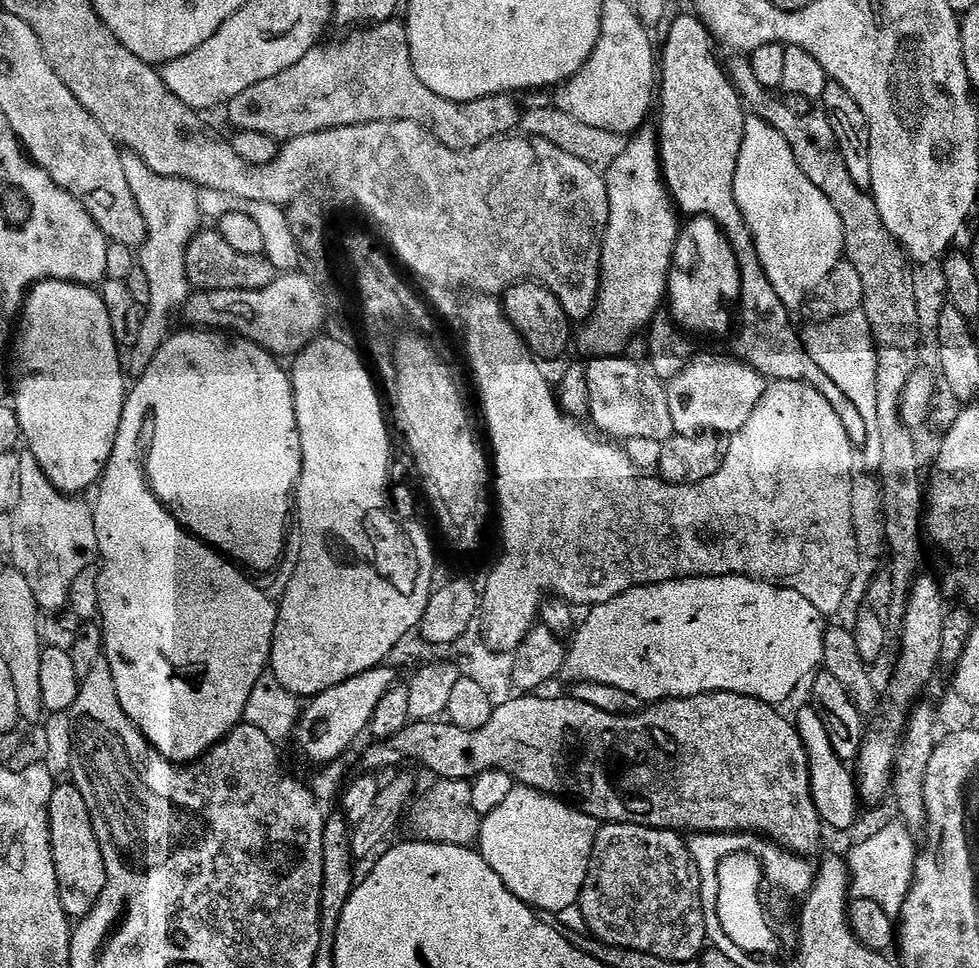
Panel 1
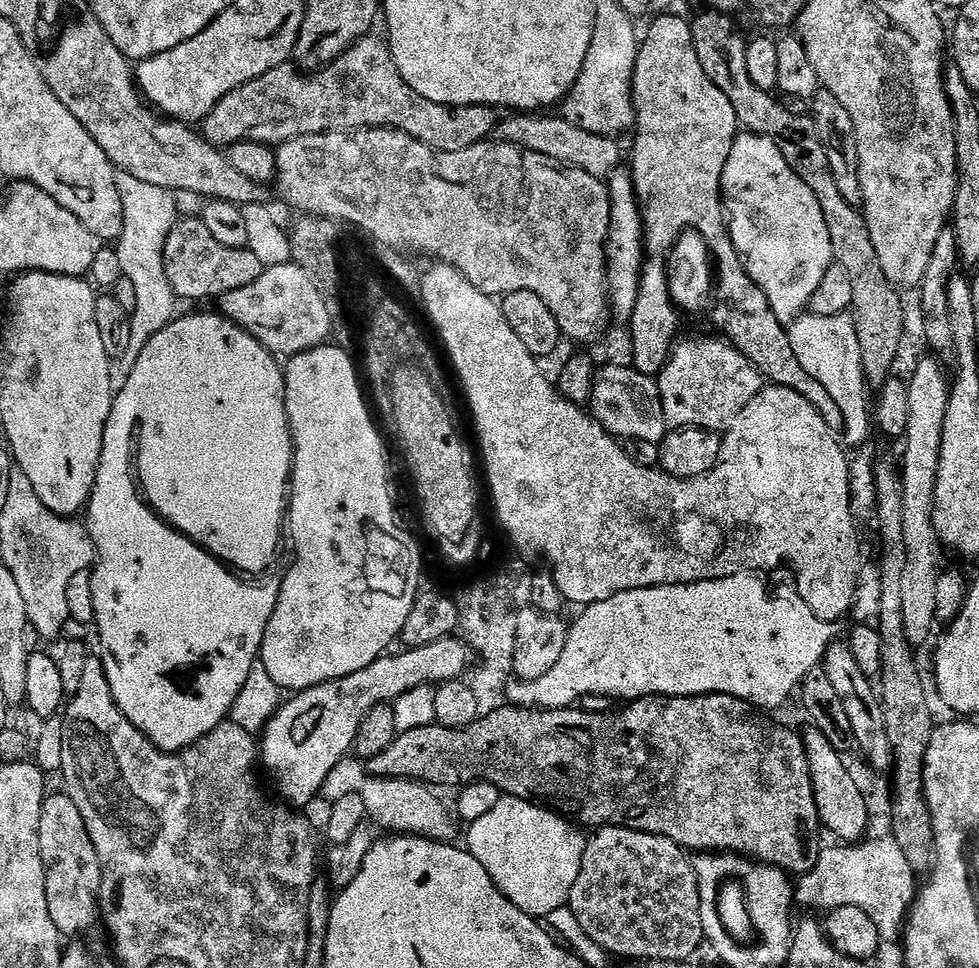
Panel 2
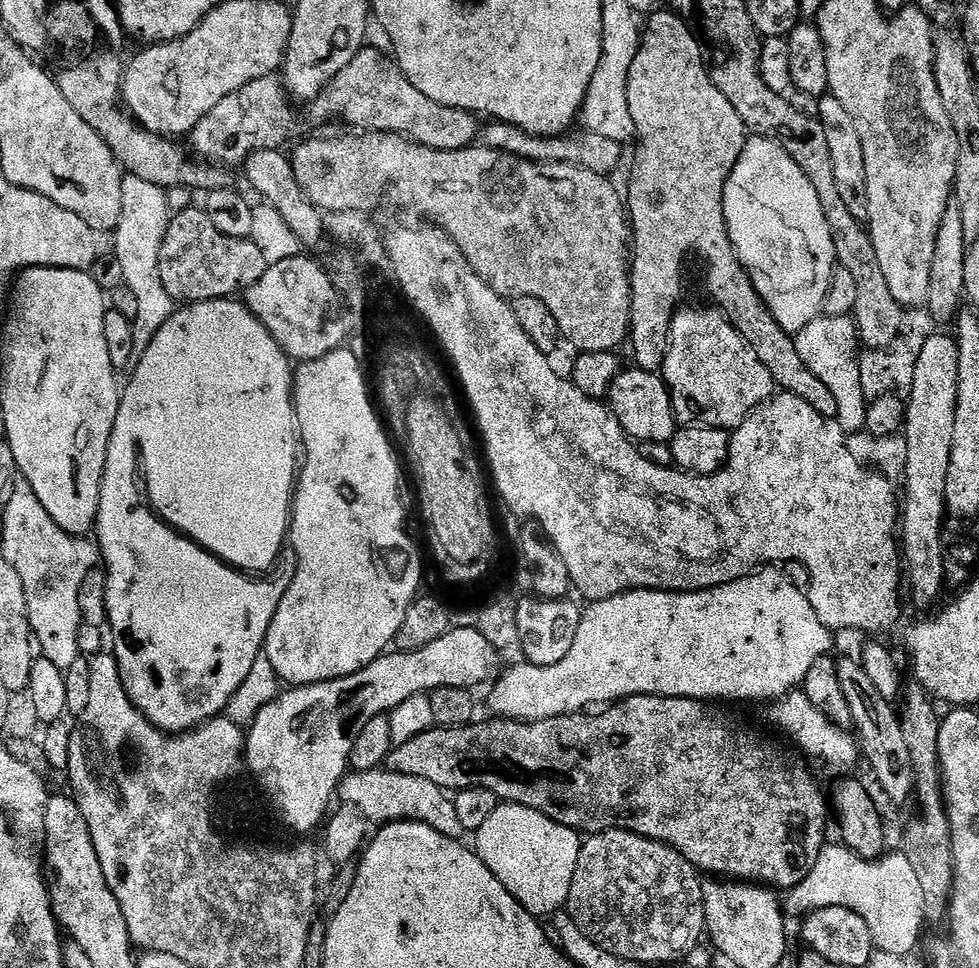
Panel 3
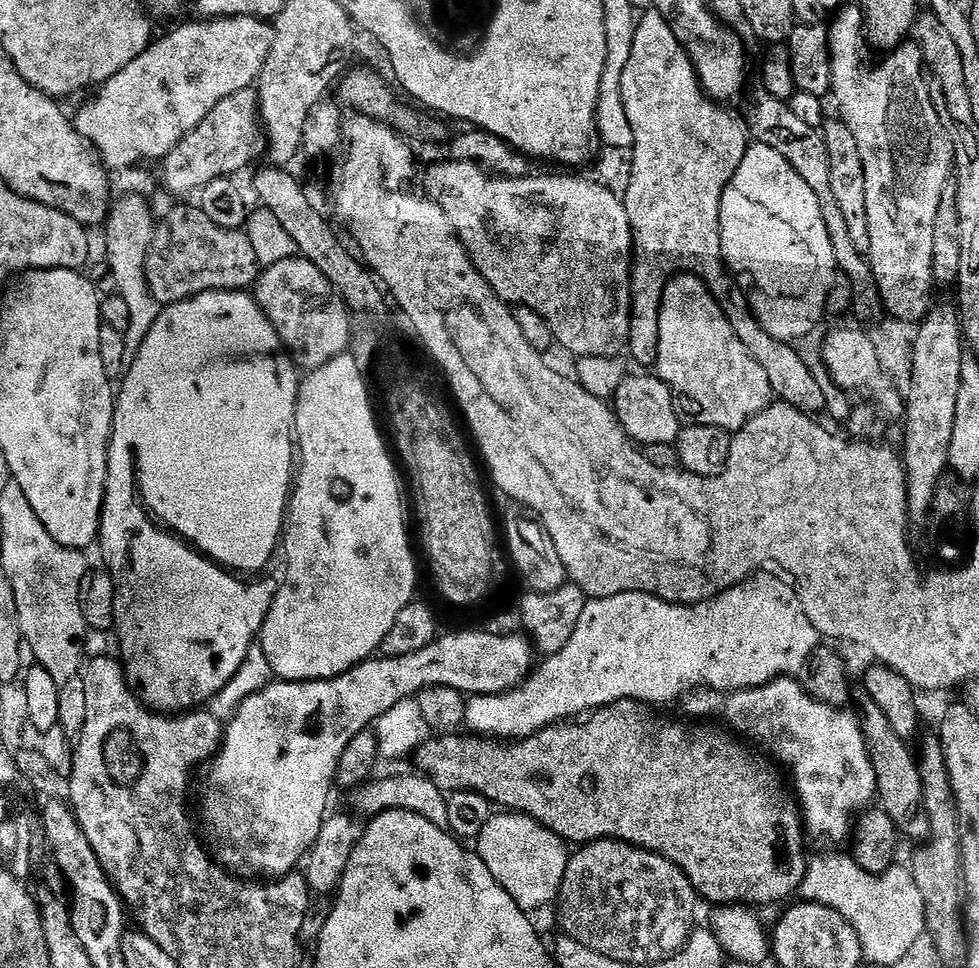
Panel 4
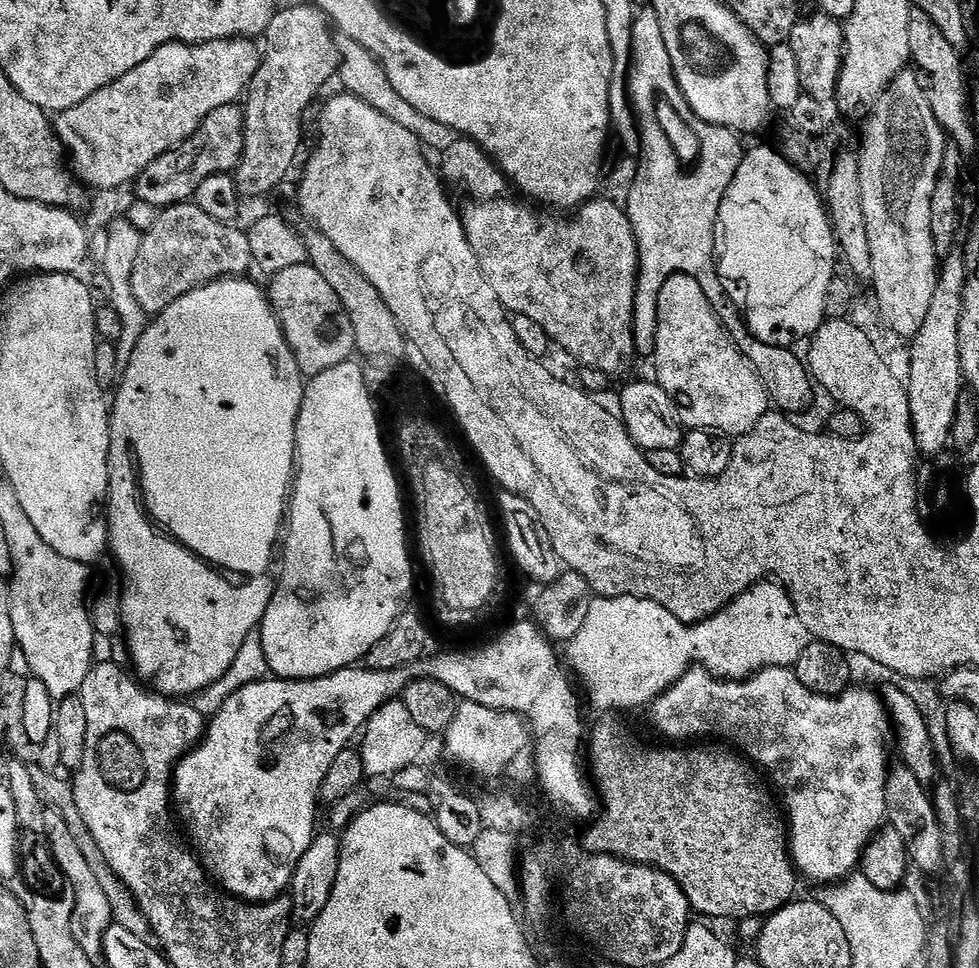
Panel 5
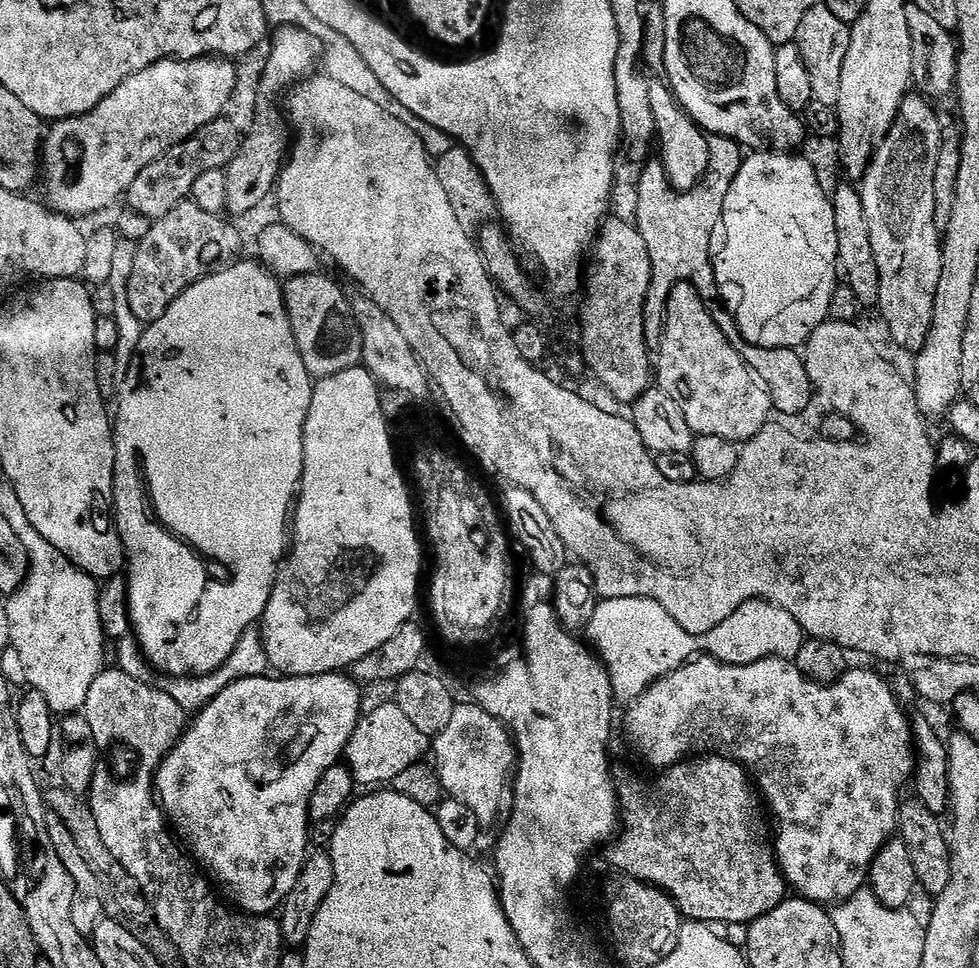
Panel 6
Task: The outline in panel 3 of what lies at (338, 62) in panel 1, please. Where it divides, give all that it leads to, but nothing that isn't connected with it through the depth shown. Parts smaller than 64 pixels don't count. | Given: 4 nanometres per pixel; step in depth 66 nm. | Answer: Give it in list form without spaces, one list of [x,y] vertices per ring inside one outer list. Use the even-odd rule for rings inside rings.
[[[371,46],[361,48],[350,66],[339,72],[307,108],[309,118],[316,124],[345,120],[356,130],[392,132],[415,144],[443,152],[473,147],[482,127],[476,113],[442,106],[434,102],[434,98],[426,98],[422,90],[409,82],[391,55],[383,56]],[[275,75],[263,76],[234,90],[234,94],[226,94],[226,98],[222,98],[222,102],[192,129],[190,141],[196,147],[195,155],[201,161],[217,166],[240,166],[258,150],[283,149],[288,140],[291,106],[283,83]]]

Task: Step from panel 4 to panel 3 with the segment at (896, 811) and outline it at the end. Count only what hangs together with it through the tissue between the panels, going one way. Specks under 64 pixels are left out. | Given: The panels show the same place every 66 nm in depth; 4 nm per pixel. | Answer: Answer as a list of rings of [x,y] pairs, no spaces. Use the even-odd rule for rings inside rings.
[[[859,659],[836,660],[838,666],[838,682],[842,682],[842,694],[846,694],[846,702],[850,702],[852,728],[860,746],[860,755],[872,767],[880,788],[896,804],[904,804],[917,795],[918,779],[914,762],[910,754],[910,746],[906,746],[908,732],[897,709],[889,700],[879,693],[878,687],[870,682],[870,674],[864,669]]]

